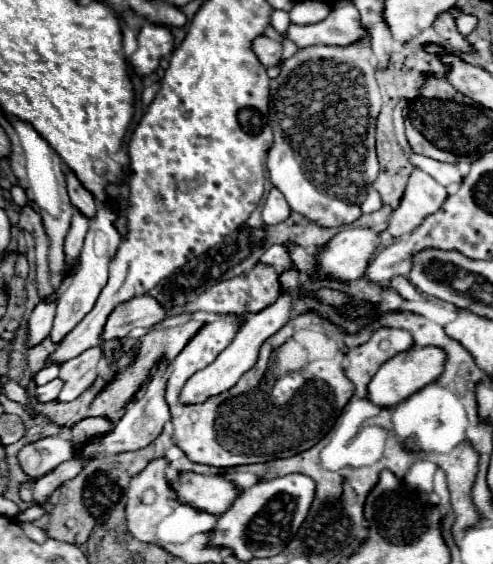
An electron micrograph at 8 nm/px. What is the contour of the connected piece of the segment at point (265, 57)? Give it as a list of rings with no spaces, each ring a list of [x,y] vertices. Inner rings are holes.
[[[258,35],[254,41],[252,41],[252,51],[256,53],[258,61],[264,65],[264,67],[270,67],[270,65],[278,65],[280,59],[282,59],[282,45],[266,35]]]

